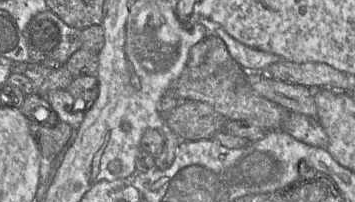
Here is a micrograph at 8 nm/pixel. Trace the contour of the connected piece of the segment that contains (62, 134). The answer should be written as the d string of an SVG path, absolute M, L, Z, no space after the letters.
M61 120L53 127L30 123L29 129L44 158L56 157L69 141L73 131L68 123Z

